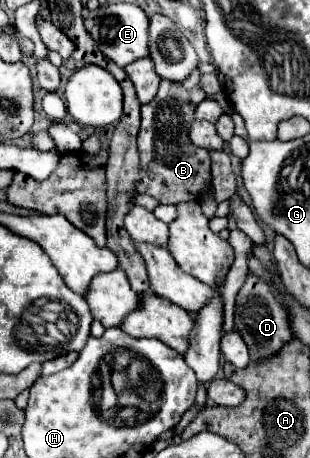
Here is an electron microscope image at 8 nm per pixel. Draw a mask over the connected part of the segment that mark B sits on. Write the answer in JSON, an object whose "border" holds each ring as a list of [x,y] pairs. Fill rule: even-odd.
{"border":[[[194,68],[184,82],[162,78],[156,98],[148,104],[142,104],[142,128],[138,134],[142,180],[136,184],[136,190],[154,196],[160,204],[198,200],[202,186],[212,178],[208,150],[194,146],[190,140],[194,108],[206,98],[206,92],[200,86],[200,78],[200,68]],[[148,170],[154,174],[154,178],[148,176]]]}

